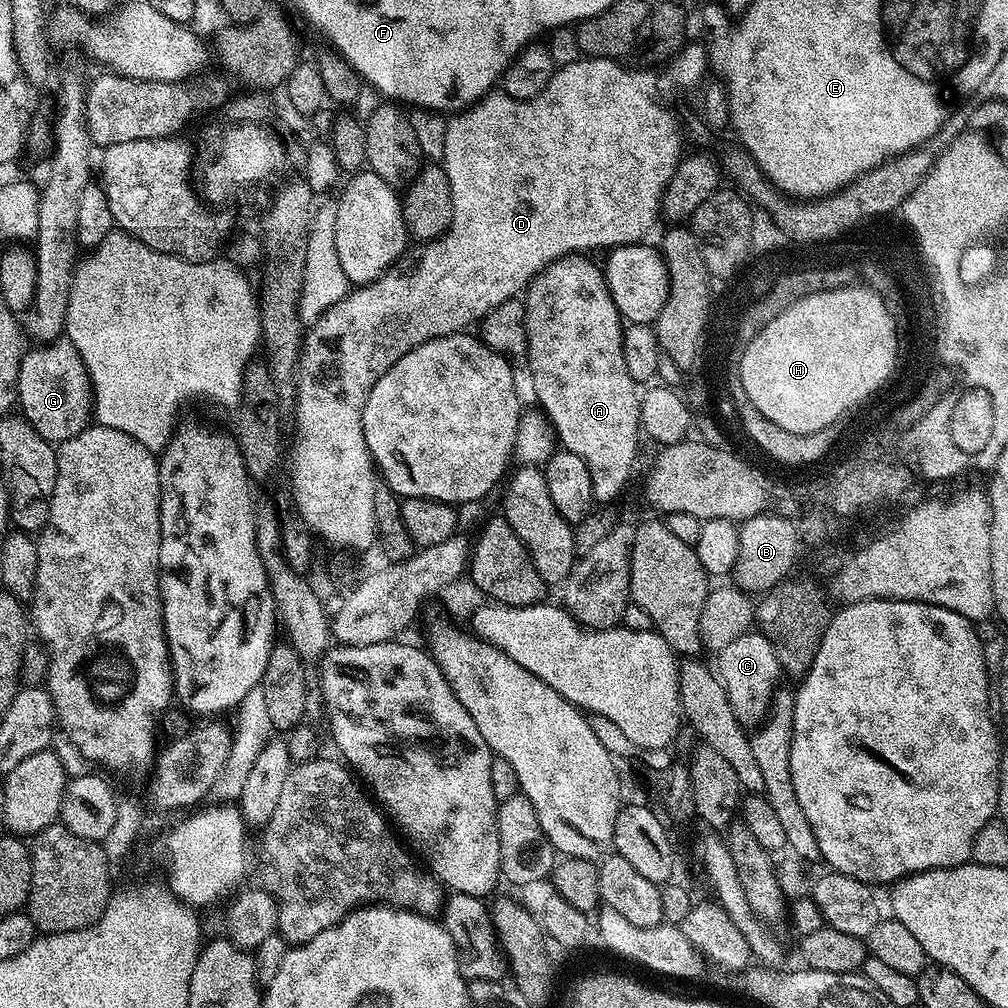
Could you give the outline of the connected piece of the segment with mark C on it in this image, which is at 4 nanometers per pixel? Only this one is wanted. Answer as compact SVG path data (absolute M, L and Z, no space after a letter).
M749 630L734 638L734 642L722 649L715 660L715 671L721 686L725 688L726 698L729 699L734 714L744 726L756 723L759 725L769 715L770 705L778 688L776 683L782 679L781 666L775 656L774 646L759 630Z

